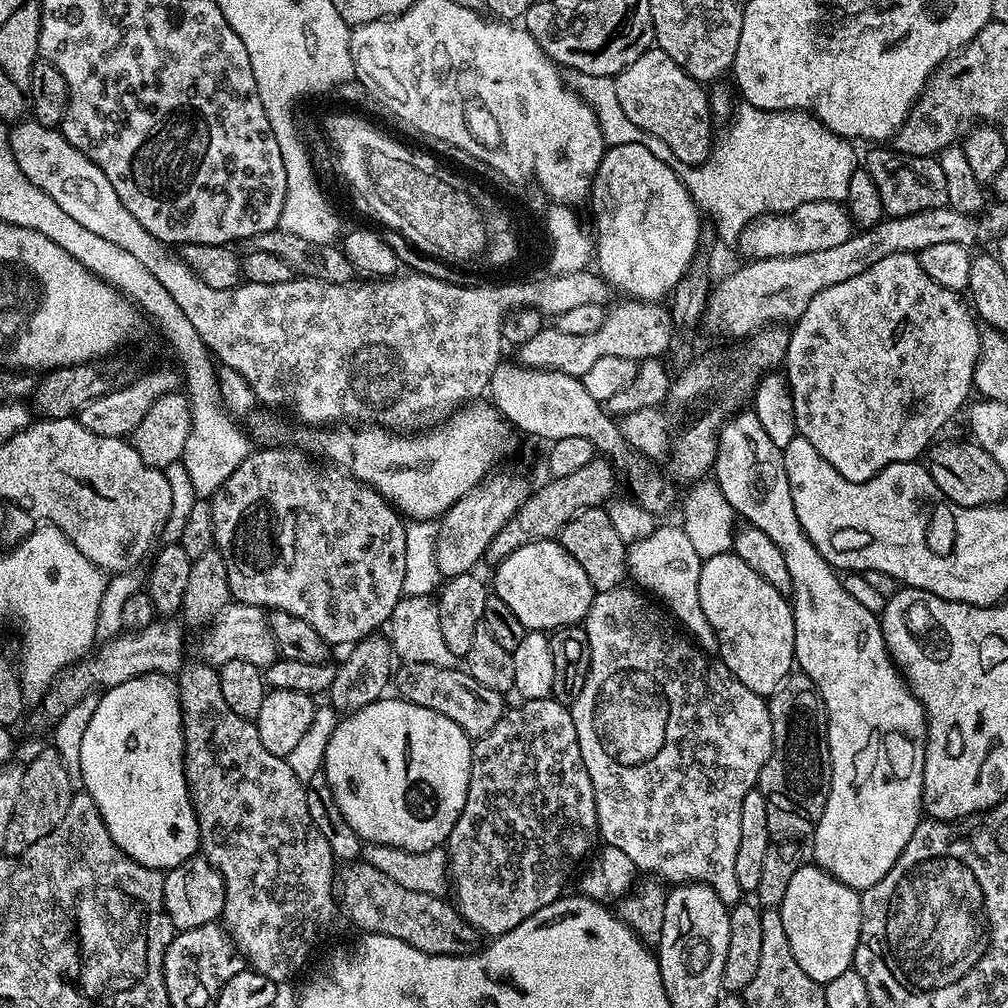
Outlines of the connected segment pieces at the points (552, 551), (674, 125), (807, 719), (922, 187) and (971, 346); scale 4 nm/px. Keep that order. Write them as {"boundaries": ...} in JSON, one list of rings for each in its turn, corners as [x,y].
{"boundaries":[[[[555,539],[530,542],[514,550],[514,554],[495,565],[494,572],[494,595],[514,610],[526,630],[567,628],[570,624],[580,624],[588,616],[594,595],[590,578],[586,578],[586,570]]],[[[655,46],[641,54],[638,61],[640,68],[640,88],[644,91],[644,104],[648,108],[668,108],[668,133],[666,139],[676,160],[684,164],[699,166],[712,153],[714,119],[709,104],[709,93],[699,80],[690,78],[660,48]]],[[[799,670],[789,672],[785,680],[772,691],[771,696],[767,697],[767,701],[768,709],[770,710],[770,722],[772,723],[772,753],[766,762],[766,766],[762,766],[758,787],[760,793],[766,798],[766,814],[768,815],[770,834],[776,840],[804,842],[815,832],[816,823],[822,818],[824,807],[826,806],[828,795],[830,794],[830,786],[832,785],[832,763],[830,762],[830,746],[828,745],[828,711],[824,705],[824,699],[820,696],[820,689],[814,686],[814,682],[806,673]]],[[[872,146],[868,152],[866,167],[874,186],[878,186],[878,198],[882,198],[885,217],[909,216],[922,210],[934,210],[947,205],[946,177],[935,156],[907,156],[888,146]]],[[[899,252],[898,254],[890,254],[887,258],[881,258],[879,262],[874,262],[874,266],[870,266],[870,270],[862,270],[862,274],[854,274],[854,278],[846,278],[846,282],[837,282],[835,286],[826,286],[826,290],[818,290],[818,294],[814,294],[814,298],[810,298],[810,302],[806,306],[806,310],[794,321],[790,328],[788,337],[788,355],[786,357],[786,375],[788,378],[788,389],[792,391],[792,405],[794,406],[794,422],[796,423],[796,431],[802,438],[806,438],[806,442],[810,442],[810,446],[814,446],[814,450],[818,450],[818,454],[822,458],[826,458],[826,462],[830,462],[830,466],[834,466],[834,470],[838,470],[838,474],[842,474],[842,478],[846,478],[850,482],[866,482],[870,478],[874,478],[886,466],[890,466],[894,462],[906,462],[907,460],[919,461],[921,457],[927,453],[930,445],[937,439],[936,436],[940,432],[940,427],[955,414],[956,411],[963,409],[969,403],[970,395],[973,391],[972,375],[975,372],[975,362],[979,354],[979,330],[981,325],[978,323],[977,317],[974,315],[973,309],[970,307],[969,301],[965,299],[961,293],[938,286],[938,282],[934,282],[930,278],[930,274],[926,274],[926,270],[922,270],[920,265],[920,257],[914,252]]]]}

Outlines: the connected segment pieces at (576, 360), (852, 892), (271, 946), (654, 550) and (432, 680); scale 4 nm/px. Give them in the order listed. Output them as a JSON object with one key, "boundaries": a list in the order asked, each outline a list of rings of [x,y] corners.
{"boundaries":[[[[622,302],[616,309],[609,311],[604,317],[604,324],[594,334],[562,334],[559,326],[546,326],[530,342],[519,345],[518,358],[521,365],[533,369],[560,371],[562,374],[584,377],[586,370],[598,362],[598,358],[630,358],[634,361],[660,358],[668,352],[668,343],[673,336],[672,315],[669,309],[660,302]]],[[[801,863],[800,869],[790,878],[786,886],[786,898],[782,898],[779,907],[782,914],[782,926],[786,930],[786,939],[790,941],[790,950],[794,950],[794,959],[814,982],[826,985],[838,974],[846,974],[852,967],[856,947],[862,930],[862,902],[857,889],[838,882],[825,868],[817,868],[815,863]]],[[[197,662],[197,664],[185,663],[181,667],[178,673],[178,679],[176,680],[176,689],[180,692],[180,713],[182,714],[182,722],[184,723],[184,773],[186,774],[186,782],[188,783],[188,792],[192,796],[192,809],[196,811],[196,821],[198,822],[198,830],[200,831],[200,846],[199,851],[202,853],[205,860],[217,868],[222,874],[224,879],[224,915],[222,917],[223,927],[226,929],[229,936],[232,937],[232,942],[236,946],[237,952],[244,957],[245,961],[255,971],[266,974],[266,978],[277,982],[283,982],[283,980],[288,980],[304,963],[308,960],[308,955],[327,938],[332,932],[332,927],[336,924],[336,916],[341,915],[340,905],[338,903],[338,897],[336,894],[336,874],[338,871],[338,861],[336,855],[330,850],[330,842],[326,842],[326,838],[322,838],[322,830],[318,830],[318,826],[314,826],[314,822],[310,818],[310,810],[306,810],[306,784],[305,781],[300,780],[288,765],[287,759],[283,756],[275,756],[270,754],[270,750],[266,750],[266,746],[262,746],[262,738],[258,738],[258,730],[256,729],[255,723],[253,721],[242,718],[238,714],[234,714],[234,710],[230,710],[230,706],[226,706],[226,698],[222,698],[222,686],[220,685],[220,673],[217,671],[213,665],[205,664],[203,662]]],[[[657,526],[650,535],[629,545],[627,549],[628,573],[631,579],[636,579],[635,583],[649,597],[659,601],[674,617],[675,623],[699,647],[709,654],[715,653],[718,648],[716,635],[710,622],[706,622],[706,613],[702,611],[702,602],[698,598],[698,574],[702,559],[694,550],[693,543],[684,533],[684,529],[680,526]]],[[[426,662],[401,663],[394,672],[394,688],[395,684],[395,695],[399,699],[414,706],[426,706],[426,710],[434,710],[434,714],[449,716],[469,738],[490,734],[506,711],[501,693],[482,686],[482,682],[474,682],[472,675],[460,666],[443,668]]]]}

